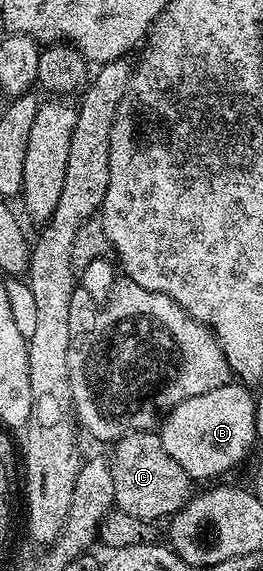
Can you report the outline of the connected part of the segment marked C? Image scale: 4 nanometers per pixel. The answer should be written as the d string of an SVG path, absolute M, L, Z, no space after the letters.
M143 430L137 434L128 434L120 438L111 450L115 509L119 513L141 520L168 520L194 497L194 480L184 471L182 464L178 464L178 460L174 460L174 456L162 448L159 433Z

